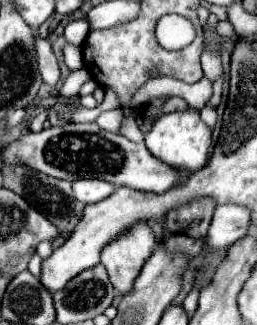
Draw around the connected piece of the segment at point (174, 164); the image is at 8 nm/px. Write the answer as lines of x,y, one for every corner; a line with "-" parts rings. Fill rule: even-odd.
191,108
187,112
171,112
171,114
163,114
153,124
153,128
145,136
145,146
155,158
165,162
167,166
177,170
197,172
207,164
209,146
211,146
211,130
201,122
199,112

